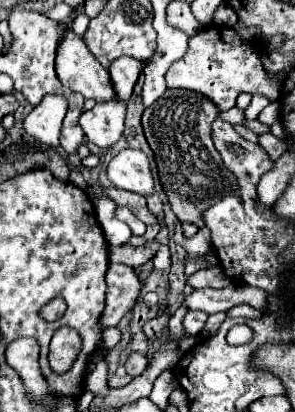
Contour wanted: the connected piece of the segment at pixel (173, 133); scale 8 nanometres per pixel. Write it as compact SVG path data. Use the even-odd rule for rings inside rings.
M166 90L166 94L158 102L154 102L154 106L146 108L144 116L142 116L144 136L154 152L160 184L168 196L172 212L176 214L176 218L180 222L190 222L190 224L196 224L198 228L204 226L202 214L214 202L218 202L224 196L238 190L238 180L234 178L234 174L230 174L230 170L226 170L226 166L210 138L210 124L216 120L216 116L218 116L218 108L210 100L206 100L206 96L194 94L190 90Z

